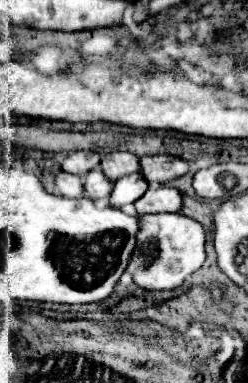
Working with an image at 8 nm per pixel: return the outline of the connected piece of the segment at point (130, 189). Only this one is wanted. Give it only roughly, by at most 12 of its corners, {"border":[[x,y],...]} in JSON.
{"border":[[141,172],[115,182],[111,206],[137,202],[149,184]]}

